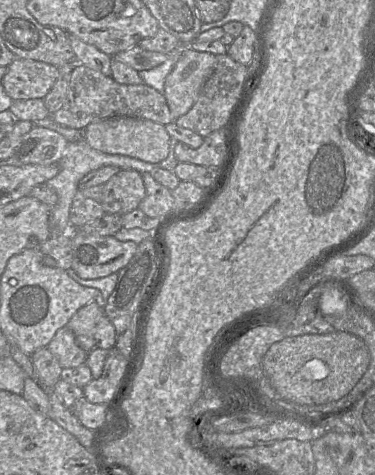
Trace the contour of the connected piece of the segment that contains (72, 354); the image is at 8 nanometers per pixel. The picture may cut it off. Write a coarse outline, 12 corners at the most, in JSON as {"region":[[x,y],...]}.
{"region":[[66,326],[47,348],[63,369],[85,364],[88,353]]}

